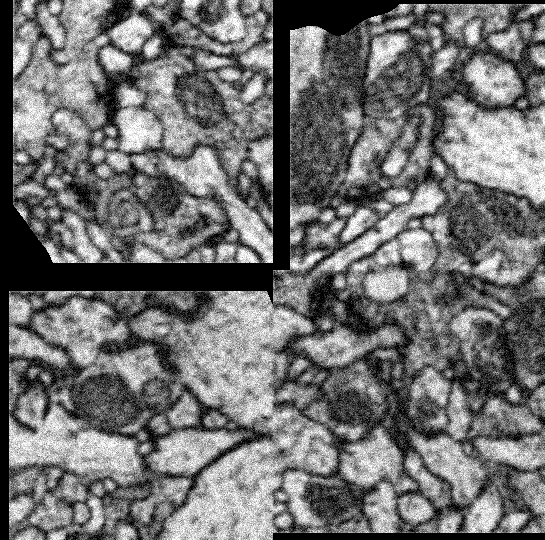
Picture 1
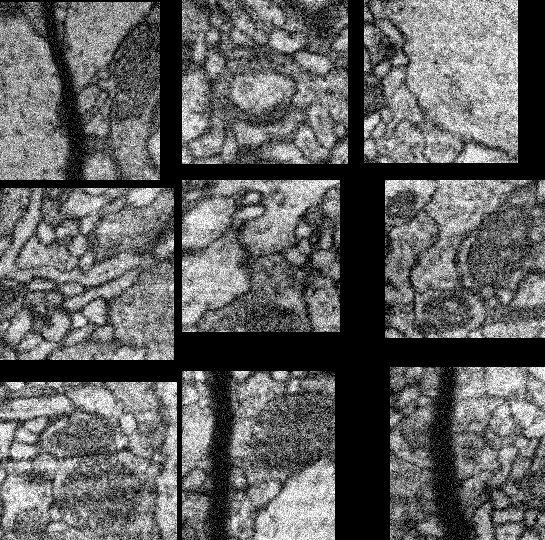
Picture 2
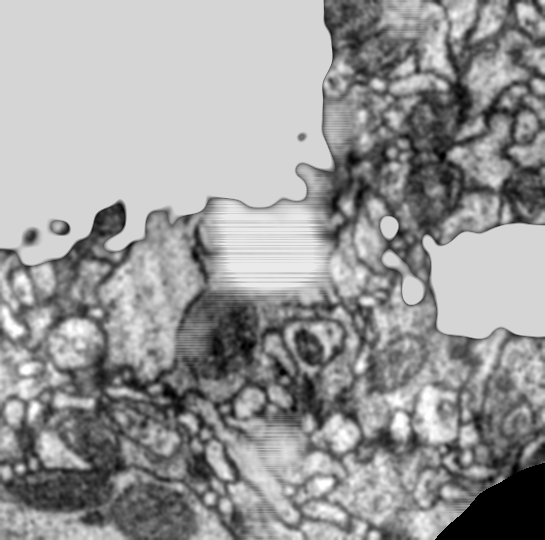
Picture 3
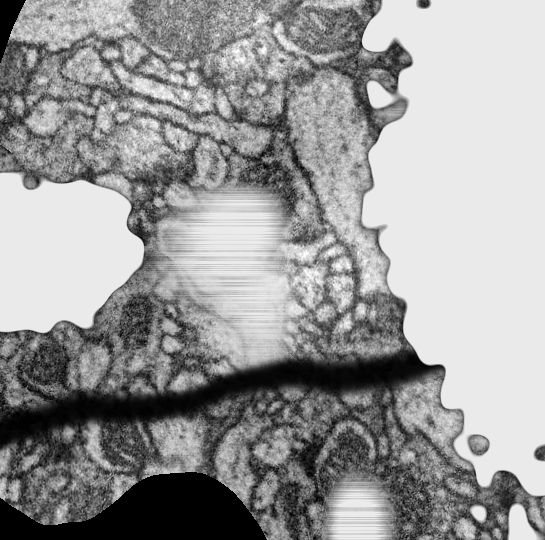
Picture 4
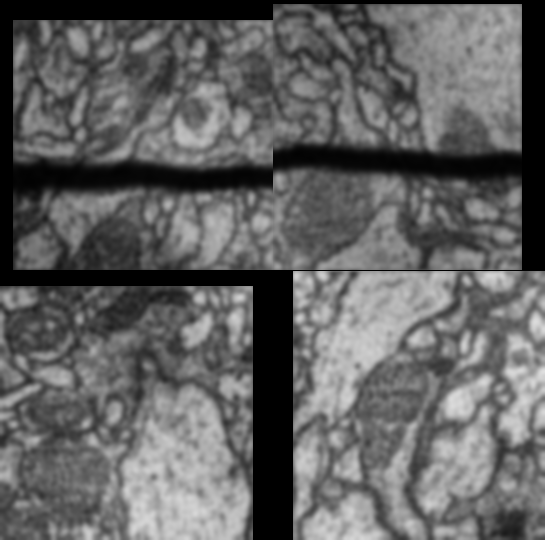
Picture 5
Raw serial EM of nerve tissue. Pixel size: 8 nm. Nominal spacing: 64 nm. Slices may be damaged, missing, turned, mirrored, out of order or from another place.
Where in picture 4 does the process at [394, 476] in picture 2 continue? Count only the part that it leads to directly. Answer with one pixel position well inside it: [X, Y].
[123, 310]

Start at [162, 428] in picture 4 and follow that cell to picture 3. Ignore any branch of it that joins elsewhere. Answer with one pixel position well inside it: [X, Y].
[482, 161]

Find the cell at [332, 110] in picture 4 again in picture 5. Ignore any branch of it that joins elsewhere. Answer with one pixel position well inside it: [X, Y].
[414, 280]

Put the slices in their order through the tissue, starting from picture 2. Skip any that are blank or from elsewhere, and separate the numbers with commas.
2, 5, 3, 1, 4

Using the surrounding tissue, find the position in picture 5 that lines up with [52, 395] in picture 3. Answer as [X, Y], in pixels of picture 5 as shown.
[504, 233]

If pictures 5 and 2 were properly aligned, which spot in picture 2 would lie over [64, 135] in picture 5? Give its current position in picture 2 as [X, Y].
[66, 267]

